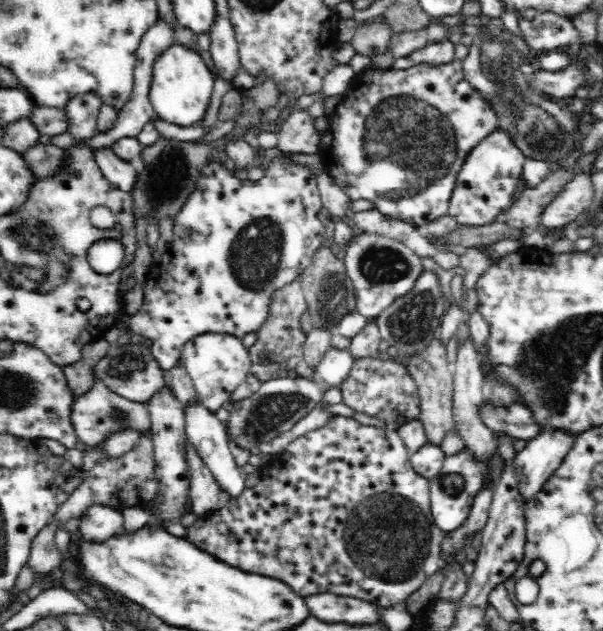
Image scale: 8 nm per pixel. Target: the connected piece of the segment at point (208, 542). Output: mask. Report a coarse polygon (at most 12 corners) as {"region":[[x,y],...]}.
{"region":[[334,416],[185,539],[390,609],[442,568],[397,430]]}

